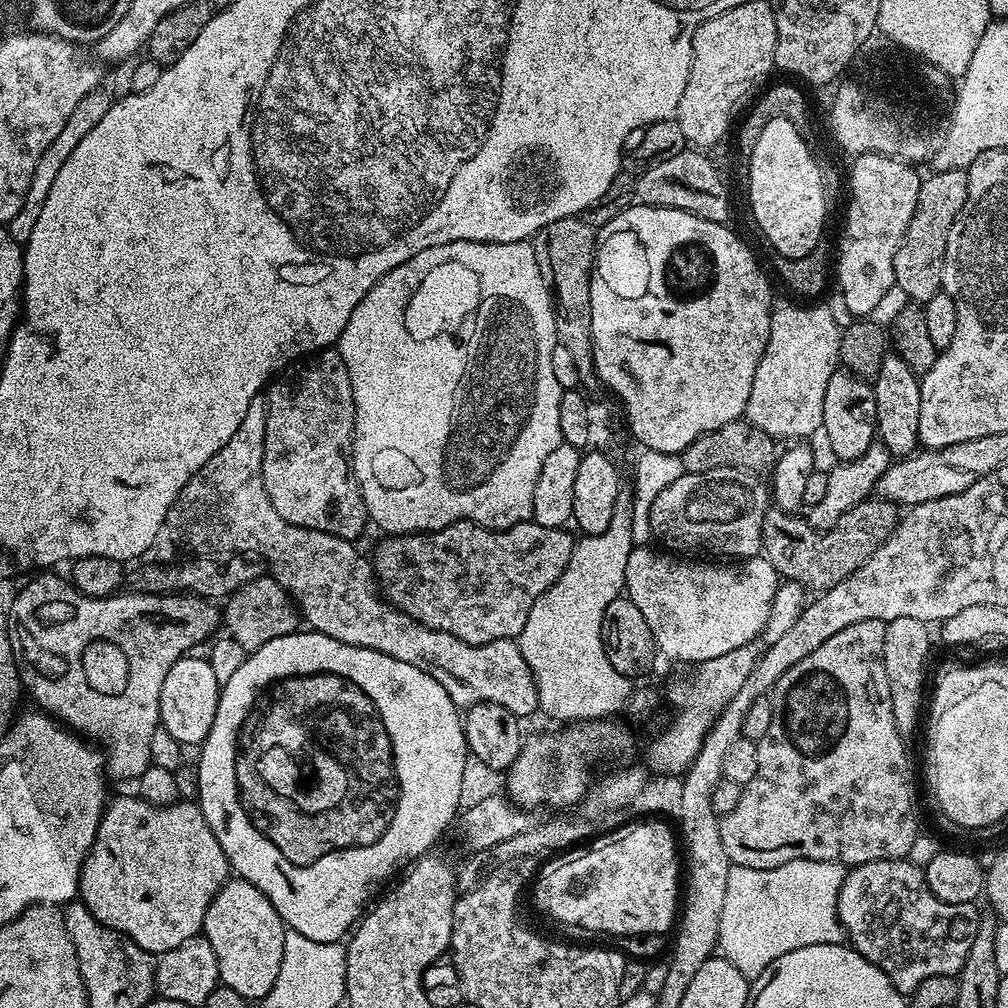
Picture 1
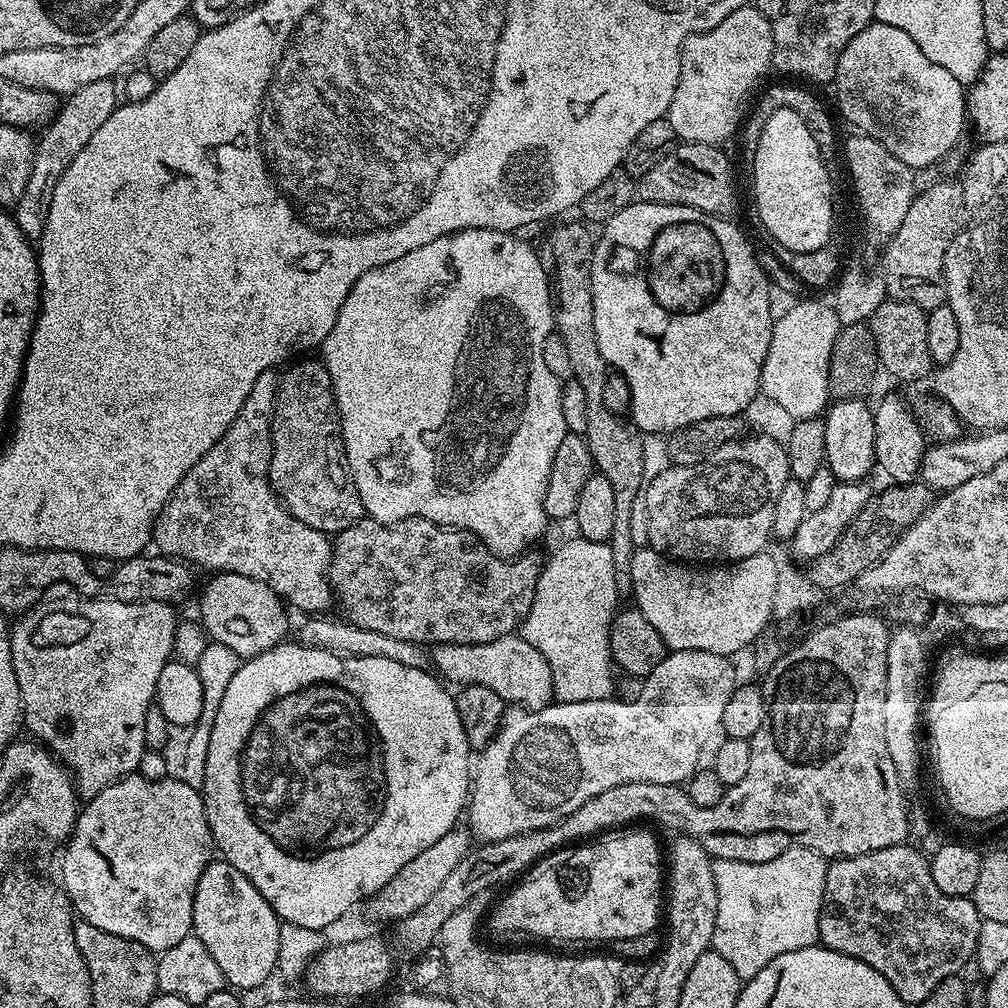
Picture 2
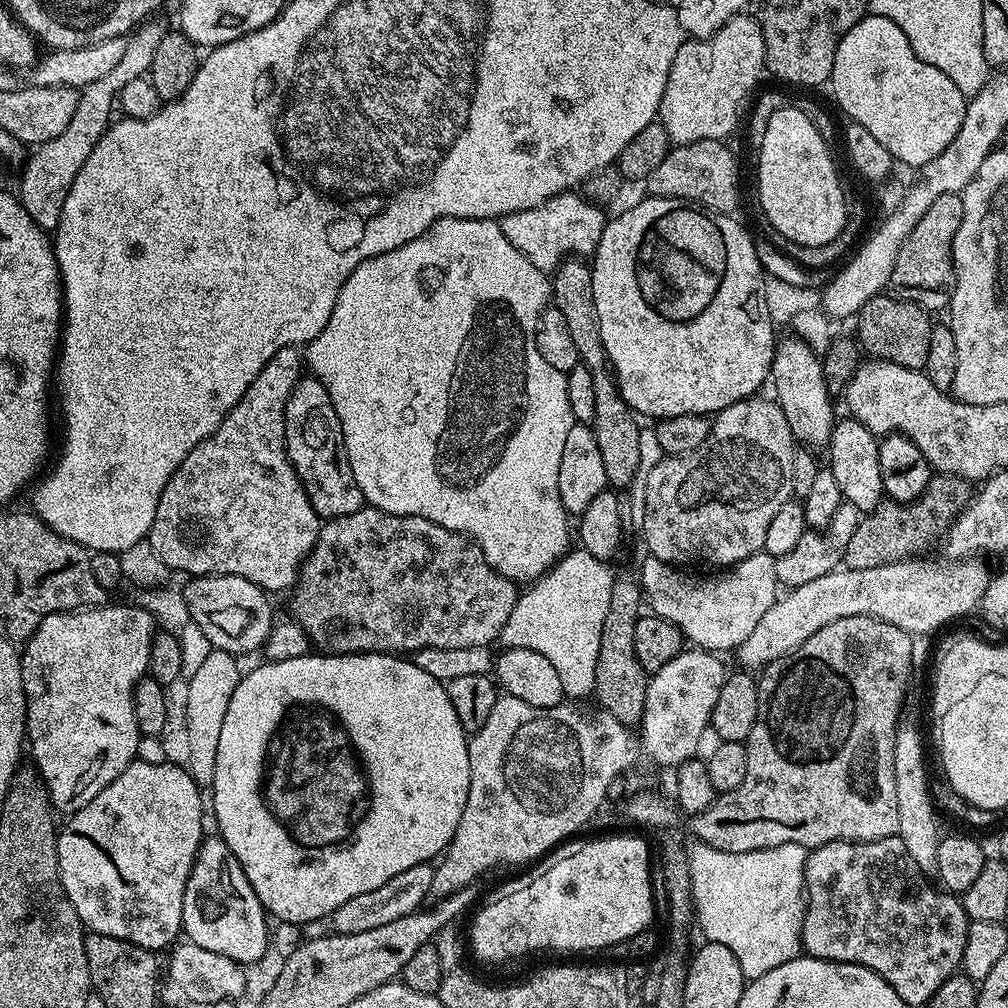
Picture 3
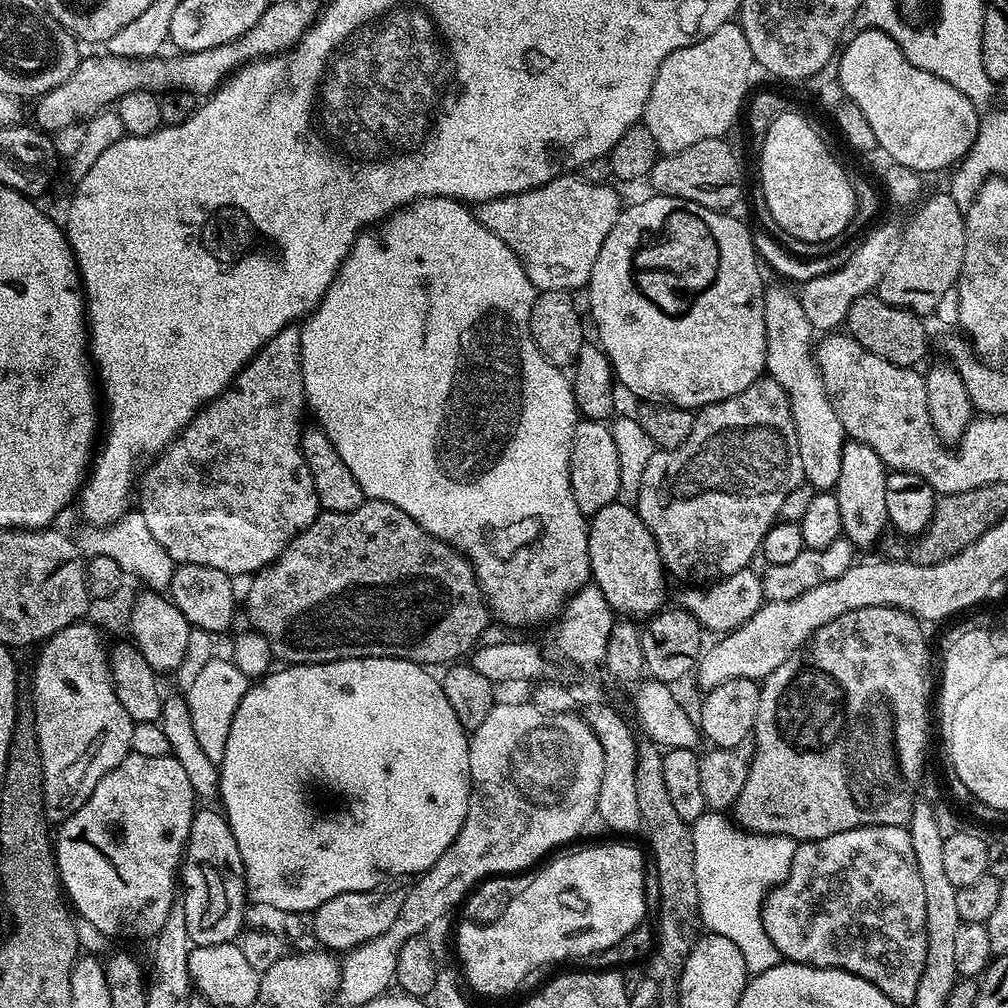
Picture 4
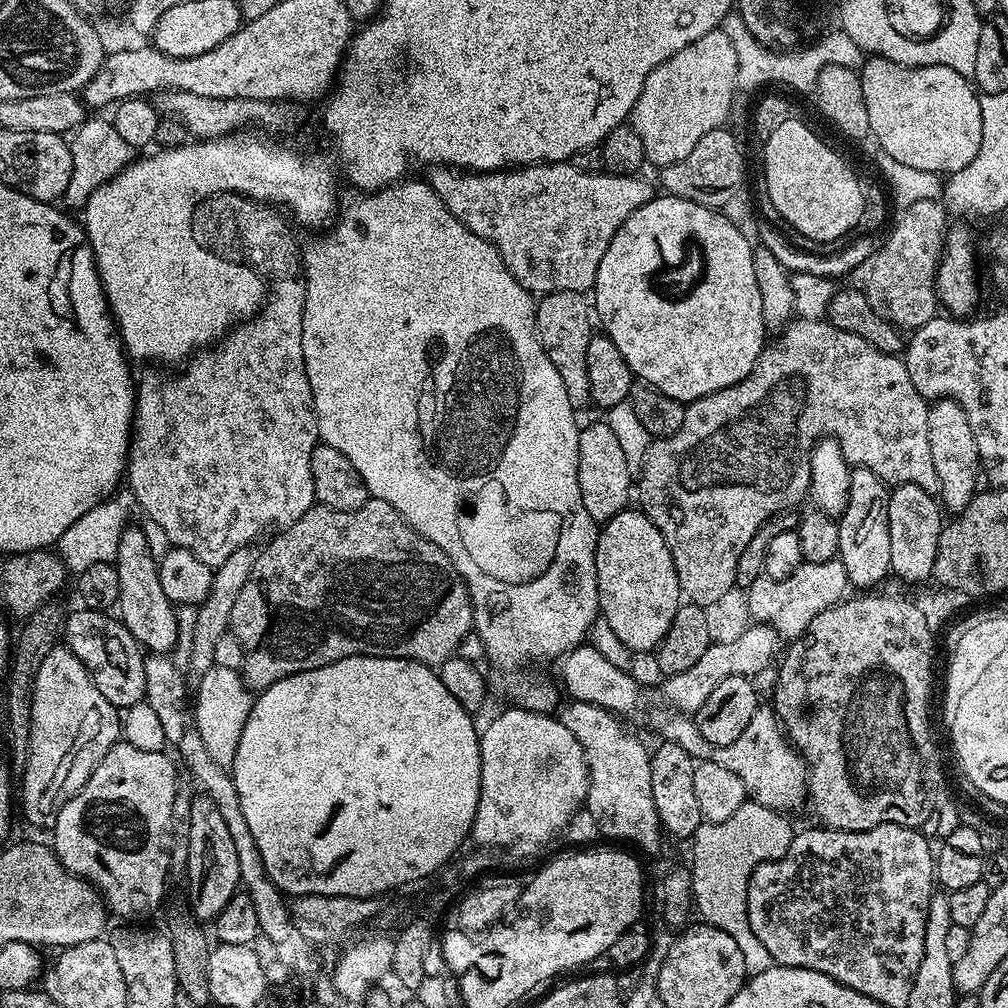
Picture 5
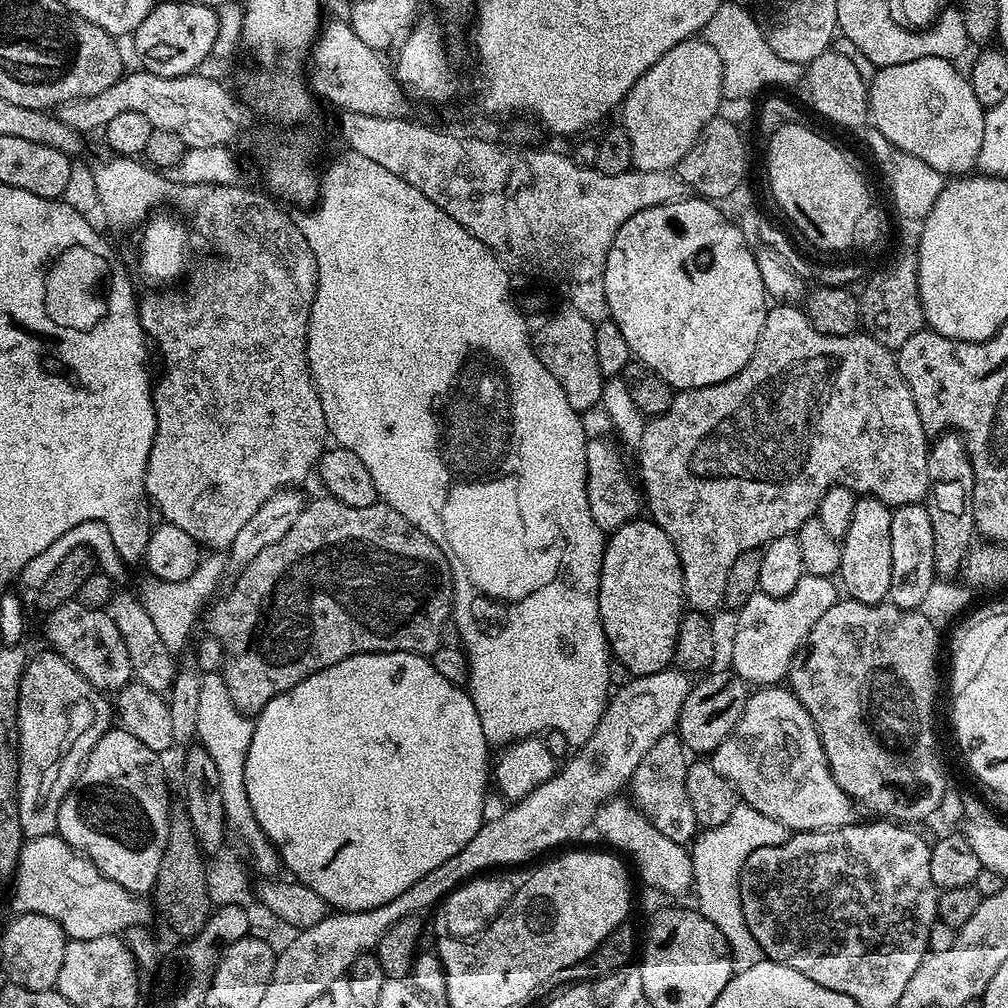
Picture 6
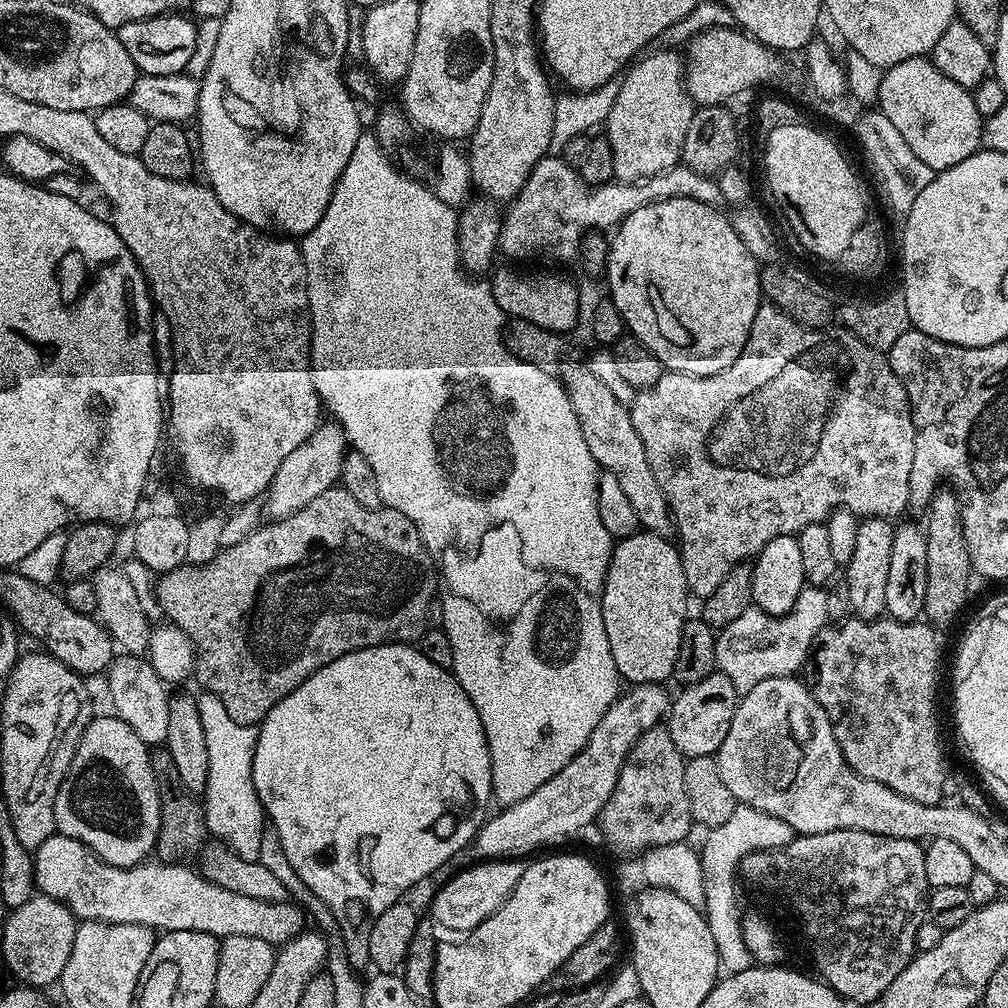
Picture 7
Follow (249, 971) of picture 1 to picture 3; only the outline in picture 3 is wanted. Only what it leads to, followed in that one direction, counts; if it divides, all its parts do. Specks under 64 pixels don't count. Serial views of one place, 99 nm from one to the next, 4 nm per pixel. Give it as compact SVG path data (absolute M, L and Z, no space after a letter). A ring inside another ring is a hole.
M219 834L205 835L194 858L182 902L183 935L202 950L214 950L234 962L251 966L268 952L268 923L238 858Z

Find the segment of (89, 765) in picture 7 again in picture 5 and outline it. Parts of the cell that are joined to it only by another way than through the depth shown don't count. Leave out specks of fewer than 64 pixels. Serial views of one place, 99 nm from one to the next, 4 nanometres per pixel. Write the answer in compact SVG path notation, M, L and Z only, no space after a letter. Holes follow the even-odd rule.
M117 742L113 748L98 762L98 766L90 774L90 778L86 782L86 786L82 786L82 790L77 796L68 797L66 806L62 806L62 814L58 814L58 822L54 829L56 841L54 847L56 849L56 857L66 865L76 876L81 876L83 880L87 880L92 884L96 891L104 897L105 905L113 917L125 916L124 920L128 922L136 922L139 916L148 916L160 903L164 900L164 887L169 887L170 881L168 876L168 863L170 862L171 850L171 815L173 813L174 796L176 794L176 784L178 777L178 769L172 765L172 760L168 757L167 751L155 752L154 750L138 750L138 746L130 746L123 742Z

